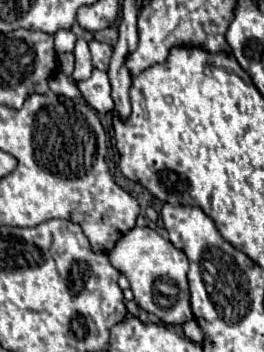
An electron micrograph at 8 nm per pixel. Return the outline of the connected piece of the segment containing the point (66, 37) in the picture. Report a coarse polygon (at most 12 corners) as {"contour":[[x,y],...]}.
{"contour":[[72,31],[54,35],[58,53],[70,53],[76,45]]}

